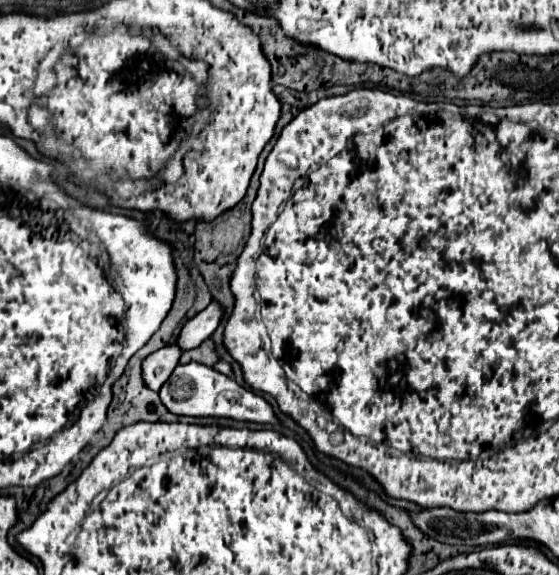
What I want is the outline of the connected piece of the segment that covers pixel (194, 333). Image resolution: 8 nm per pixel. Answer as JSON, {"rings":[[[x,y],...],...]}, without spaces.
{"rings":[[[212,300],[200,314],[196,314],[192,320],[184,324],[176,344],[182,350],[200,346],[208,336],[212,336],[212,332],[218,328],[222,318],[224,318],[224,308],[216,300]]]}

